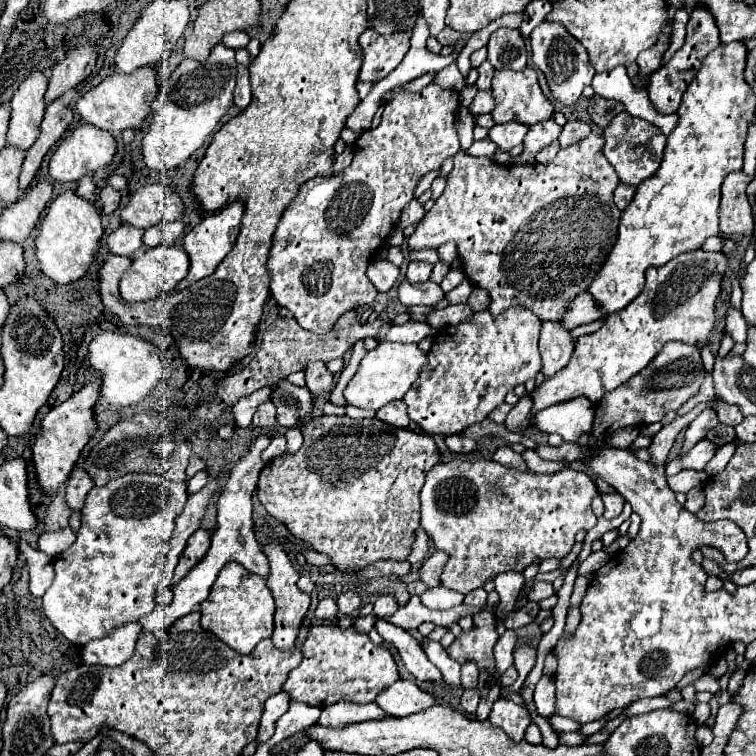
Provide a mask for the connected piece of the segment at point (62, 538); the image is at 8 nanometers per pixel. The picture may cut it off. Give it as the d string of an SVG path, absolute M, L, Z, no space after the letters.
M71 528L65 530L57 530L57 532L45 532L39 538L39 550L49 554L51 558L57 558L59 554L63 554L73 542L75 542L75 532Z

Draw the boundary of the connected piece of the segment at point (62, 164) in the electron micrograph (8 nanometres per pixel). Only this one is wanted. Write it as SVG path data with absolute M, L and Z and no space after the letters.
M79 124L53 152L49 162L49 174L59 182L77 182L83 176L93 174L105 168L107 164L111 164L115 158L115 152L117 152L117 144L109 132L93 128L91 124Z

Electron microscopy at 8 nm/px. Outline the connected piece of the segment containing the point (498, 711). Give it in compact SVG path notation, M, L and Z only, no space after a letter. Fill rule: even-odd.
M499 698L493 702L493 708L489 712L489 722L505 730L511 740L523 740L525 728L531 724L531 718L523 706L517 706L511 700Z

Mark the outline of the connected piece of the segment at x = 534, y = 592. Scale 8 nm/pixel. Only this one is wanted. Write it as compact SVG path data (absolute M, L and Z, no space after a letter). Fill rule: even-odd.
M539 580L539 582L535 582L535 584L531 586L531 590L529 590L529 600L533 600L533 602L541 602L541 600L549 598L551 594L555 594L553 586L551 586L549 582Z

